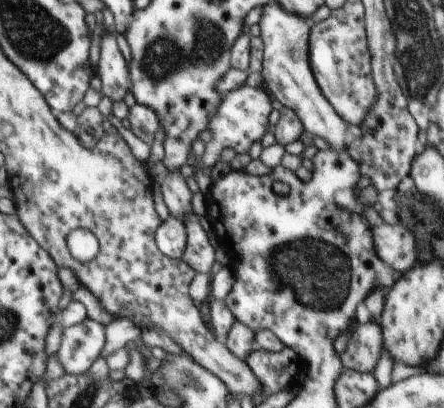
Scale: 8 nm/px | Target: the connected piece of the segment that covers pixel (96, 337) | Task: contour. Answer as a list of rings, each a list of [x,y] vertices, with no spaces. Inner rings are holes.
[[[87,317],[84,322],[64,329],[55,355],[64,365],[66,374],[82,374],[89,371],[103,347],[105,326]]]

